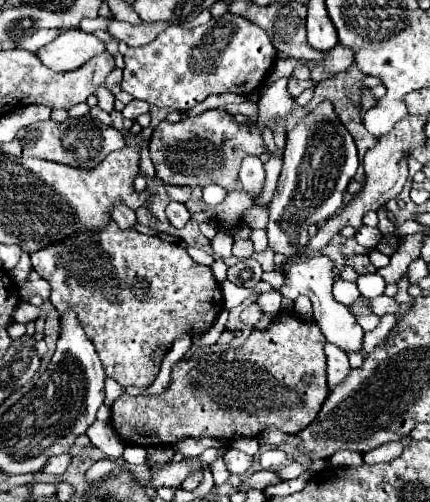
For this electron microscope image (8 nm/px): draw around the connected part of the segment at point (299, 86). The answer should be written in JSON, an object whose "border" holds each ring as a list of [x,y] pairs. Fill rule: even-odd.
{"border":[[[290,77],[290,83],[288,83],[288,93],[292,95],[292,97],[298,97],[302,91],[306,91],[306,89],[316,89],[316,81],[312,81],[312,79],[308,79],[308,81],[298,81],[296,77]]]}

